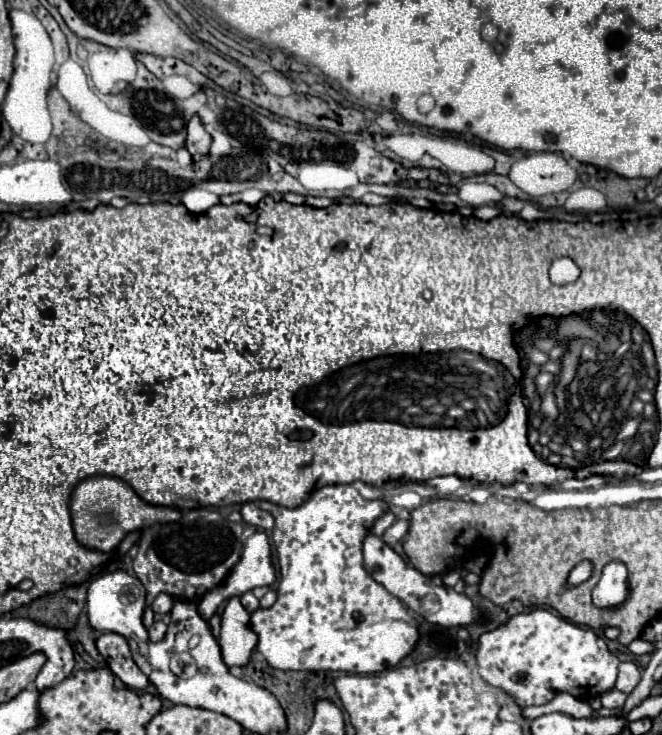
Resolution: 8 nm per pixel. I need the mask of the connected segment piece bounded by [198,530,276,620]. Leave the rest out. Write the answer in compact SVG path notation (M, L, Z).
M258 530L256 534L252 534L244 546L244 552L242 552L242 558L240 562L232 568L232 572L226 576L224 584L220 584L220 588L208 592L200 604L198 604L198 612L204 620L210 620L212 614L218 610L218 606L226 600L226 598L232 598L232 596L242 596L244 592L248 590L254 590L256 586L270 586L274 584L276 580L276 570L274 570L274 564L272 564L272 550L270 550L270 540L266 536L266 532Z

